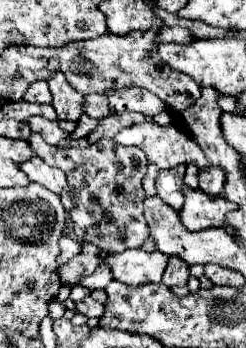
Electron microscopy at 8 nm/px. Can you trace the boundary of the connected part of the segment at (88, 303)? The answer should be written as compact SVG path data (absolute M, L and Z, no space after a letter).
M86 297L84 301L80 301L80 303L76 305L76 309L78 309L82 315L86 315L86 317L102 317L104 311L106 311L106 307L104 307L102 303L94 301L92 297Z

